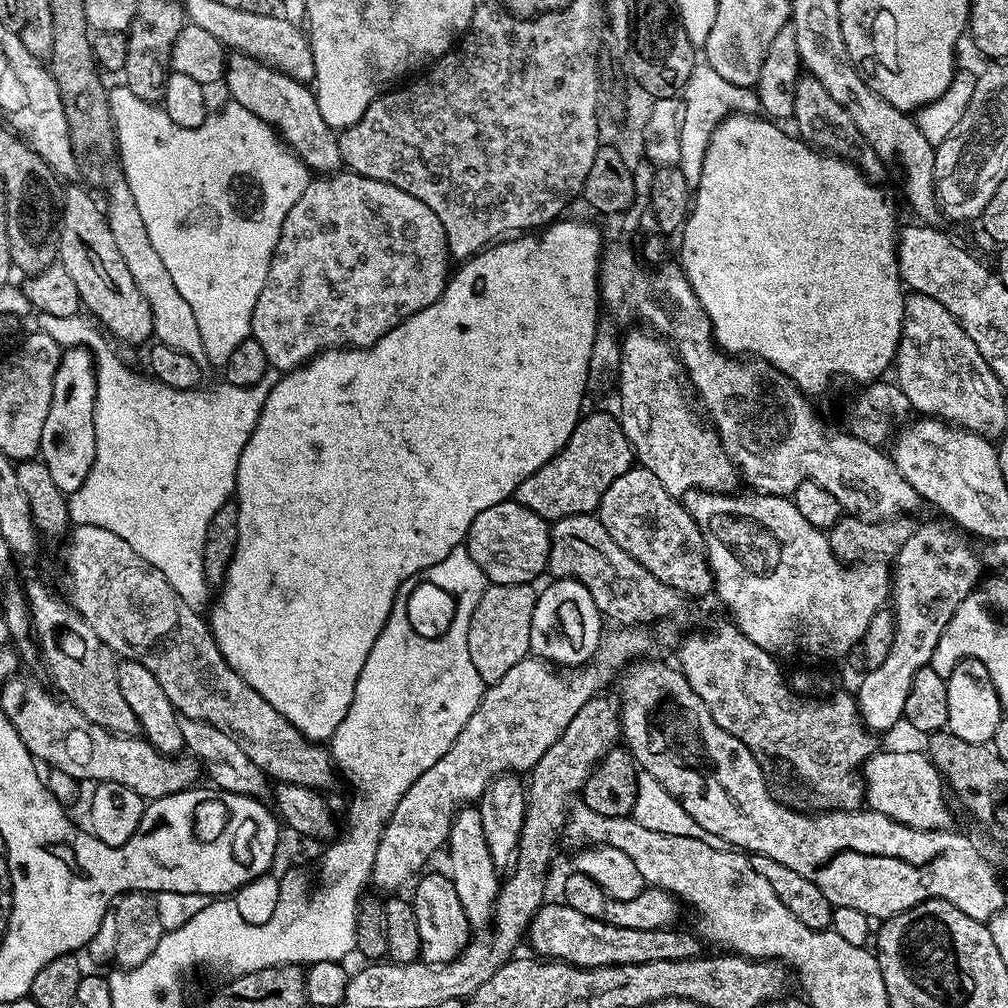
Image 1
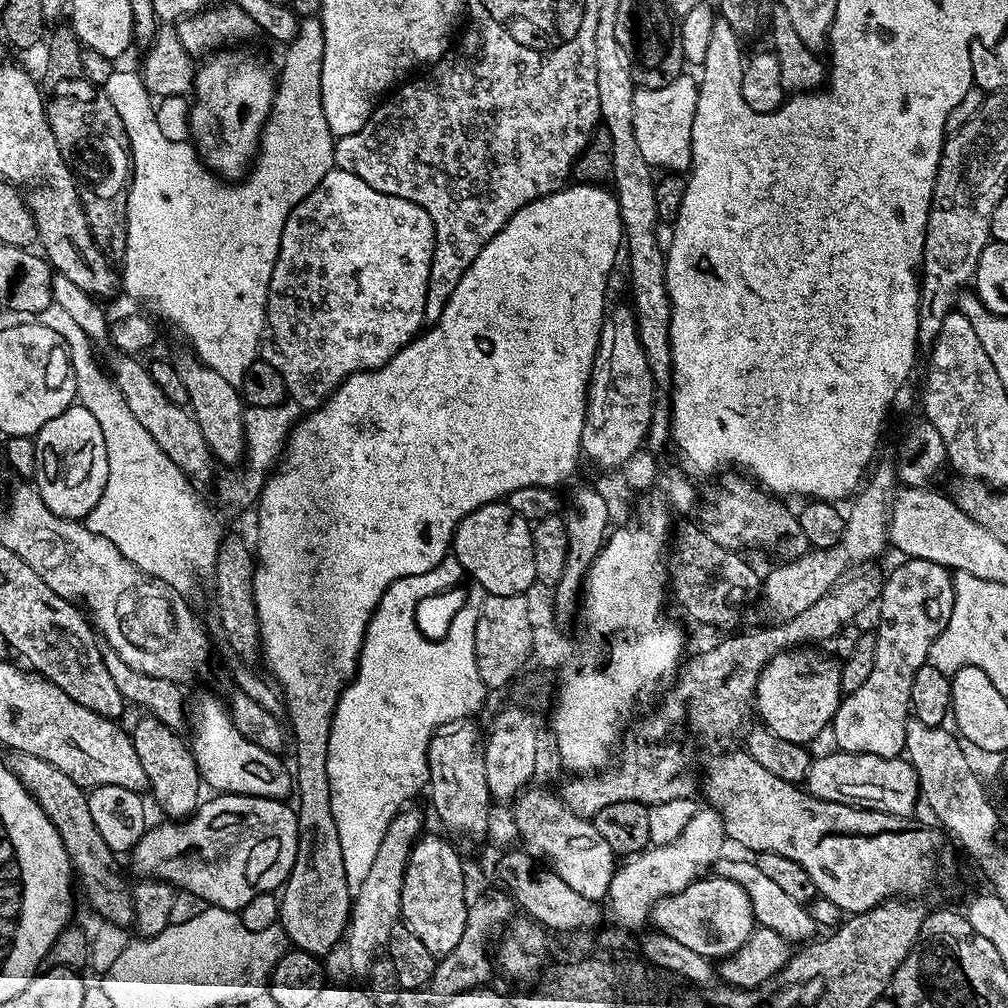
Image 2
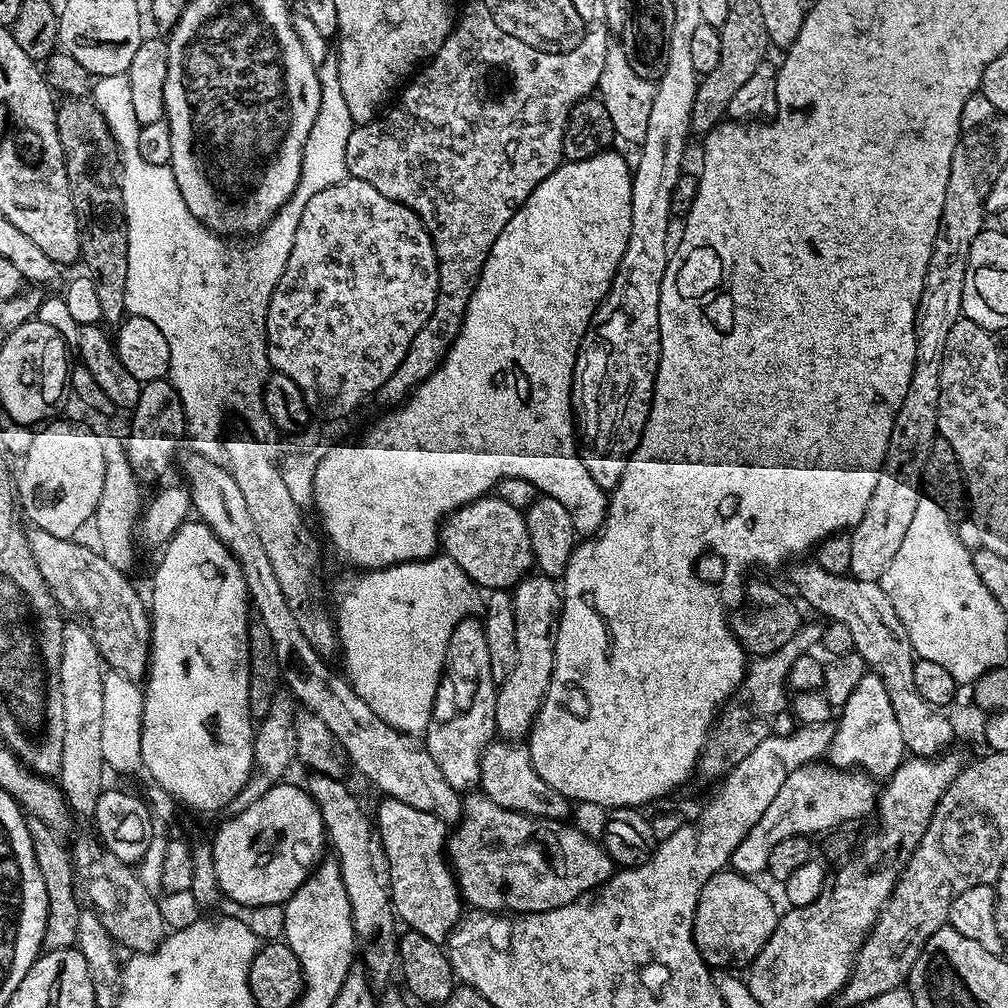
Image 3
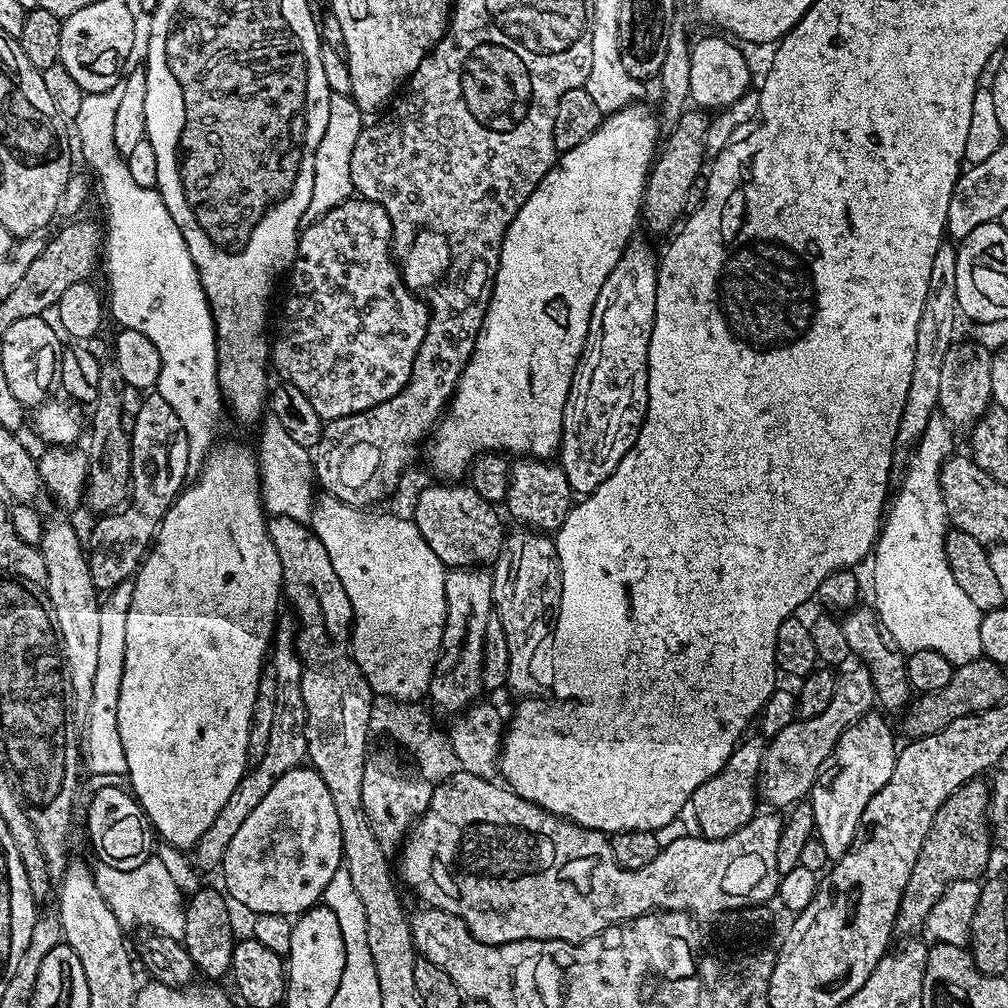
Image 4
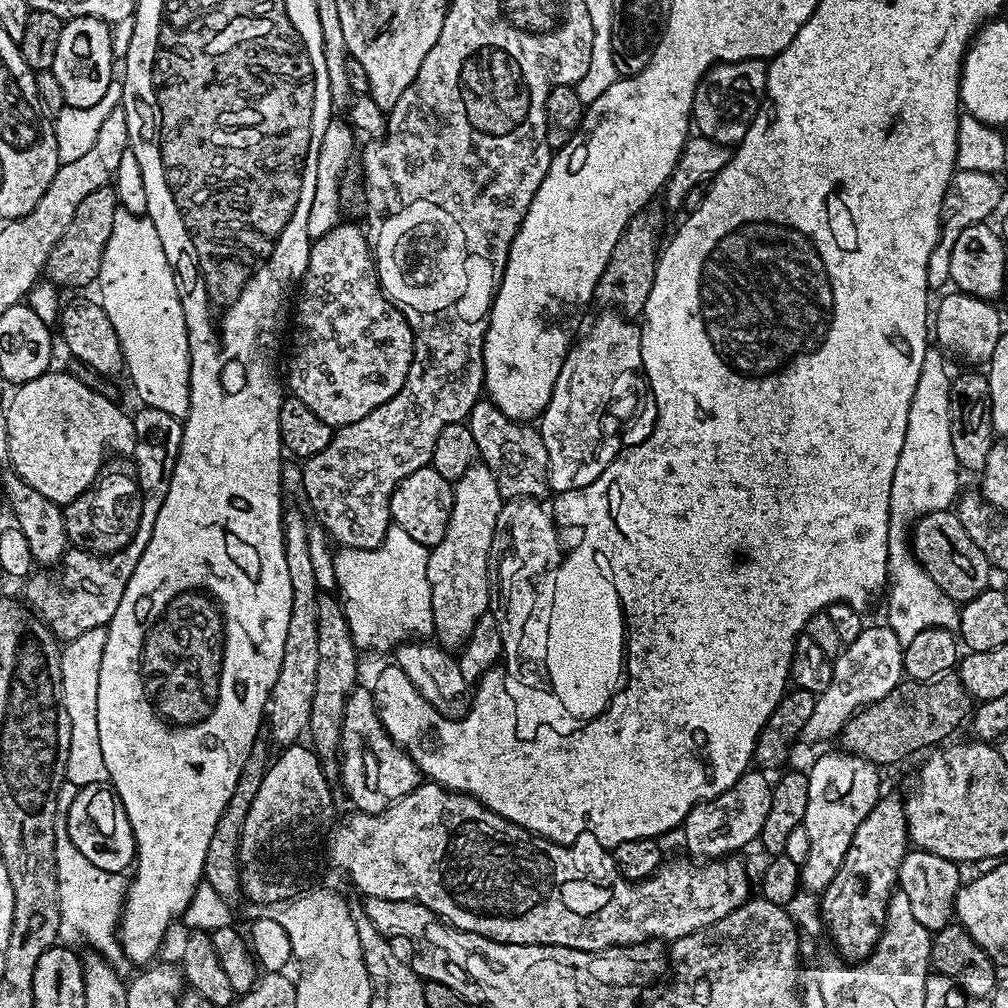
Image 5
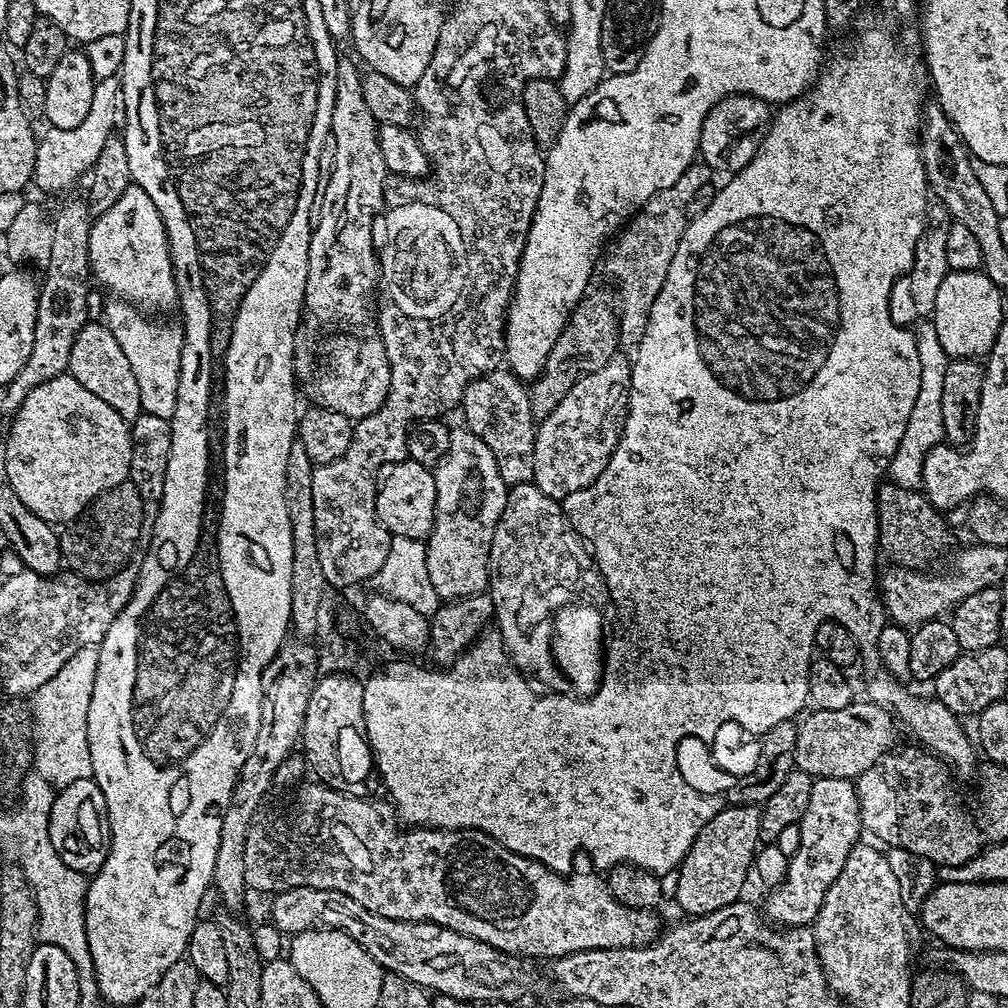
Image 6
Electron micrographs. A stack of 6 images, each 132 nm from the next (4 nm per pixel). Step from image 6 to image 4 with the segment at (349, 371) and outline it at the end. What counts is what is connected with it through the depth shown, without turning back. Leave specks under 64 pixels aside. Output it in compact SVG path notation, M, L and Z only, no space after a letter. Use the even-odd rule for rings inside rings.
M363 198L334 206L334 210L301 231L291 276L284 321L270 344L271 367L306 394L310 406L318 410L324 422L370 410L394 398L410 378L418 346L426 338L430 309L417 293L411 292L400 274L392 251L392 223L386 210L376 201Z

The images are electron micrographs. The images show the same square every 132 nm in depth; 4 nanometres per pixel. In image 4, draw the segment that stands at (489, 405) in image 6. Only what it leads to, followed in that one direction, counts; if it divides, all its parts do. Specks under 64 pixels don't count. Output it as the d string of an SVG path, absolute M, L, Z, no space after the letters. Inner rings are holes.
M516 458L511 461L510 469L506 501L509 514L525 529L555 534L562 522L566 522L566 514L570 514L574 503L572 487L566 482L566 474L559 463L548 458Z

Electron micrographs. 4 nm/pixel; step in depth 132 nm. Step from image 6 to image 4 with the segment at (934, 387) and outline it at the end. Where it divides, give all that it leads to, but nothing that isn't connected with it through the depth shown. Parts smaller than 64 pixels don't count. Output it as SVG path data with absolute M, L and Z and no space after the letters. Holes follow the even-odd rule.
M939 414L932 415L930 426L922 430L922 438L911 449L912 457L909 458L908 469L900 480L900 489L897 492L895 489L887 505L870 565L872 564L872 592L876 595L874 611L882 626L890 630L890 638L898 642L905 654L918 650L938 650L938 654L945 656L952 665L959 666L981 655L978 630L982 613L978 606L974 606L974 602L970 602L970 598L966 598L962 586L954 582L954 574L946 562L944 537L948 535L950 525L942 502L940 471L949 456L953 455L952 435L954 429L948 419Z

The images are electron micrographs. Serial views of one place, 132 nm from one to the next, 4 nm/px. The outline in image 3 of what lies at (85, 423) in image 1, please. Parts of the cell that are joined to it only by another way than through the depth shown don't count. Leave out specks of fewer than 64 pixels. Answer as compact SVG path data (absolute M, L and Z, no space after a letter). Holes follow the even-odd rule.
M53 421L44 430L35 431L30 450L22 458L24 464L17 477L17 497L23 517L33 527L44 530L62 540L73 539L87 521L95 517L98 499L101 498L102 484L105 482L104 443L92 431L70 422Z

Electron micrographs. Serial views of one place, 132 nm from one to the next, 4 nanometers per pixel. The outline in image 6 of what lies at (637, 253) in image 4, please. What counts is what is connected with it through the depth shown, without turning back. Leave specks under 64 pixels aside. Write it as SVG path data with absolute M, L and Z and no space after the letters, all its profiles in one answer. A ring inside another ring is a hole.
M617 358L606 362L600 370L586 374L575 382L562 402L544 420L539 421L534 442L534 483L542 494L550 498L563 500L570 494L590 486L602 474L606 462L612 457L618 439L618 425L622 420L628 402L628 393L632 390L632 365L626 359Z

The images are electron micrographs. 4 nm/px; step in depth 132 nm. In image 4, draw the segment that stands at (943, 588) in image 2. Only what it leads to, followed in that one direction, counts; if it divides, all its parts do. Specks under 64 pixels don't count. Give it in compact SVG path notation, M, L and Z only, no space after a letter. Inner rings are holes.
M873 710L855 720L842 738L838 738L834 750L826 762L822 762L816 775L810 793L812 817L816 823L814 836L825 846L829 861L840 860L842 854L850 850L862 810L866 810L870 798L874 798L874 794L878 794L878 790L890 782L890 774L894 774L898 743L892 737L891 726L883 718L879 711Z

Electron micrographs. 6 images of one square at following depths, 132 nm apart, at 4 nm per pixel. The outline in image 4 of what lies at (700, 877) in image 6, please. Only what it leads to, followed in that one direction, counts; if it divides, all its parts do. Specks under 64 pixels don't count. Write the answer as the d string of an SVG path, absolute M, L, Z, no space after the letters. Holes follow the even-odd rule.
M784 686L776 687L770 694L770 698L766 698L763 708L758 713L760 732L764 737L749 735L747 738L741 739L733 747L729 756L724 759L724 768L718 770L718 774L714 774L714 778L702 782L702 786L698 786L698 790L694 790L690 801L690 812L692 808L692 816L696 819L695 831L699 835L708 840L726 838L730 834L734 834L734 830L746 826L746 822L750 822L752 817L757 815L758 773L764 757L765 738L777 736L779 732L786 730L786 726L790 726L795 719L797 719L795 691L787 692Z

